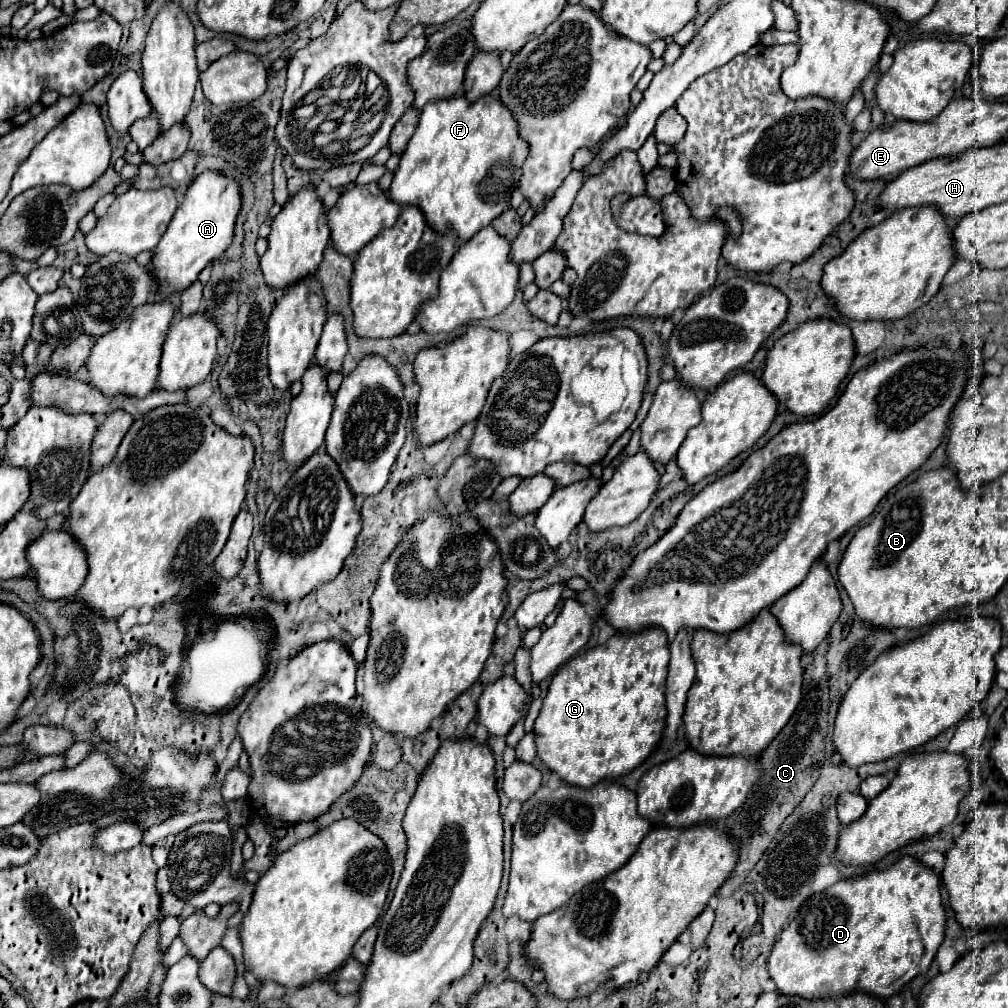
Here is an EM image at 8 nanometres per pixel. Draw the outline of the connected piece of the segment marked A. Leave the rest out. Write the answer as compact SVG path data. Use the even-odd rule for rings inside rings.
M204 171L190 183L160 245L154 249L152 269L156 269L156 277L160 277L164 295L192 285L198 279L198 273L232 245L234 225L240 209L242 191L236 179L218 171Z

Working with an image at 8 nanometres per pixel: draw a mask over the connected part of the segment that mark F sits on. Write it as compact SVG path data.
M464 93L432 101L422 109L418 129L402 153L388 195L400 205L420 207L436 231L452 225L458 241L464 243L508 209L528 151L516 117L498 95L484 95L474 103Z

